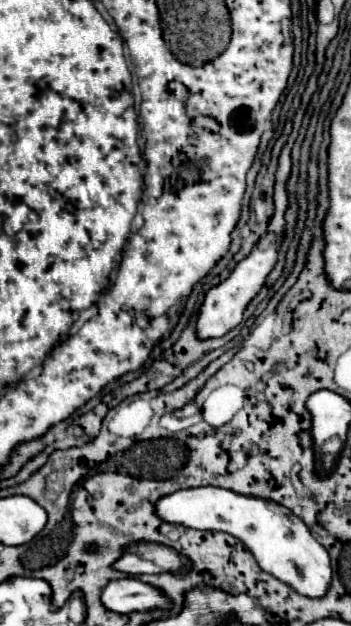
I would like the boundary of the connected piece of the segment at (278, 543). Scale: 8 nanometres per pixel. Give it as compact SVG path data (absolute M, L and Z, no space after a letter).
M202 486L178 490L156 502L156 512L164 522L184 524L196 530L220 530L242 540L254 554L260 568L290 584L296 592L322 598L330 586L332 568L326 548L310 534L308 526L288 508L254 496L240 496L226 488Z

